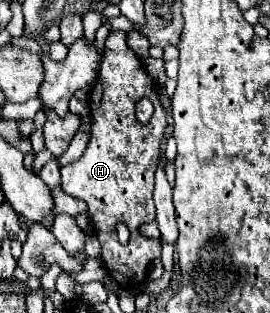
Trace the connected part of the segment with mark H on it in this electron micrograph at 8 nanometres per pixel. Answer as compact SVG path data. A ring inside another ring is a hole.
M110 32L106 50L102 56L100 76L90 90L90 118L92 138L80 160L60 168L62 190L78 200L84 200L92 220L94 234L100 242L100 258L112 280L122 288L134 288L146 282L150 266L160 258L160 242L146 238L140 226L154 220L154 168L160 158L160 144L168 126L166 112L154 88L154 80L146 74L142 62L126 44L126 32ZM146 96L154 104L154 116L144 126L134 116L136 102ZM124 222L130 230L130 242L124 246L118 242L116 224Z

